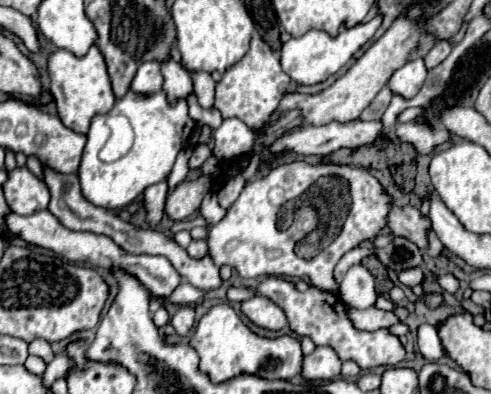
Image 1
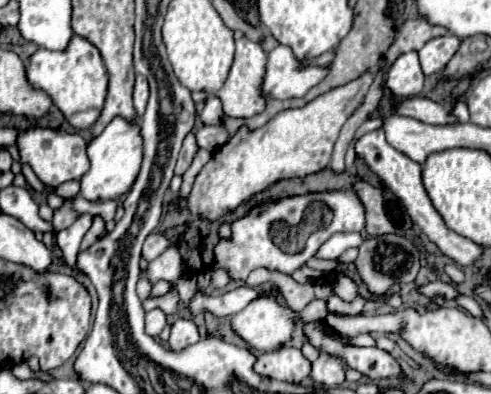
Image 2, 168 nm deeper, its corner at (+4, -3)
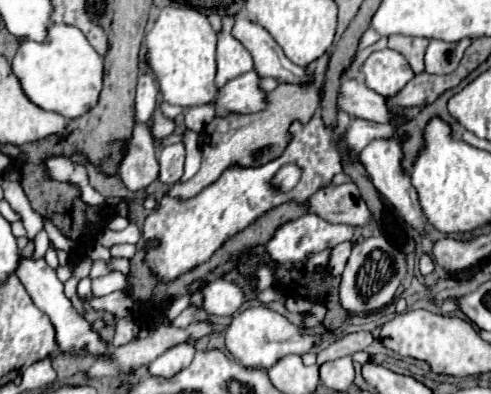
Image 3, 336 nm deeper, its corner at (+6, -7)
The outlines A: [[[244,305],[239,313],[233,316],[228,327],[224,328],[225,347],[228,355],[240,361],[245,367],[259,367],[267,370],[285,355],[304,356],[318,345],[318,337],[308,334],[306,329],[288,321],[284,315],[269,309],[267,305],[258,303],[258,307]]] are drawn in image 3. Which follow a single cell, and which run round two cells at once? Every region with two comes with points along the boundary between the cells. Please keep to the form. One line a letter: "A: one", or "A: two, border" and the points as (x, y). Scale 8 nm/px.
A: one

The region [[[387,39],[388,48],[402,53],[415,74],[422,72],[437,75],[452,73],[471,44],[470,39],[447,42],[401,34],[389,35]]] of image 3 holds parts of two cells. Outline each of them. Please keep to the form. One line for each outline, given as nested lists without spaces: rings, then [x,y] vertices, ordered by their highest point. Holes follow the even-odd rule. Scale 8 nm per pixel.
[[[397,34],[389,35],[387,39],[388,48],[402,53],[412,66],[415,74],[424,72],[423,55],[428,48],[428,44],[430,44],[428,38]]]
[[[461,39],[457,42],[430,40],[423,55],[424,72],[437,75],[452,73],[460,64],[460,60],[470,44],[470,39]]]

